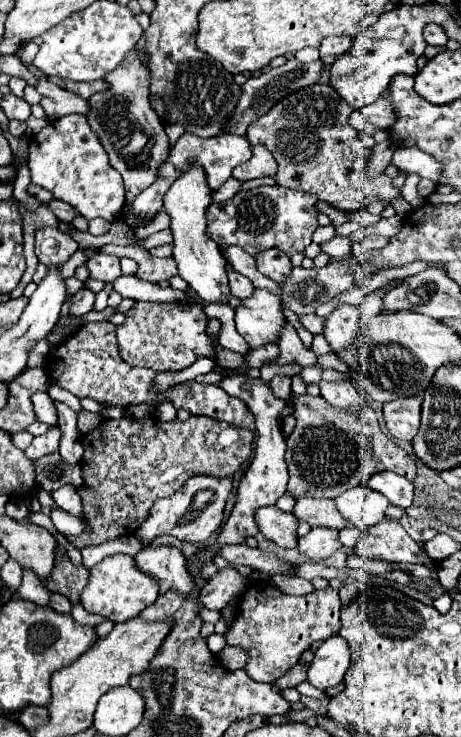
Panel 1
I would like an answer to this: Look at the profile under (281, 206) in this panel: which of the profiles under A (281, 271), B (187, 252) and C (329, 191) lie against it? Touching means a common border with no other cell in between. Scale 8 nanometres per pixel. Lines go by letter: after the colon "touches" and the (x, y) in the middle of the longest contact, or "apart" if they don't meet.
A: touches (273, 248)
B: touches (206, 227)
C: touches (298, 189)

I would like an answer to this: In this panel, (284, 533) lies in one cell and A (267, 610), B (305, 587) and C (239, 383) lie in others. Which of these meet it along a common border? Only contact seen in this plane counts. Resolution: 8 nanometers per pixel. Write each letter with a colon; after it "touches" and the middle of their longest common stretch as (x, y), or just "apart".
A: apart
B: apart
C: touches (254, 516)

